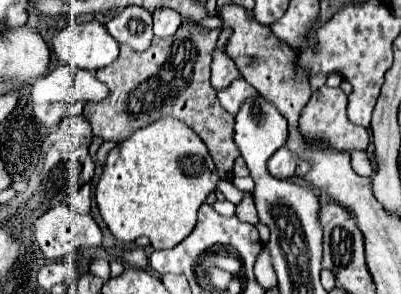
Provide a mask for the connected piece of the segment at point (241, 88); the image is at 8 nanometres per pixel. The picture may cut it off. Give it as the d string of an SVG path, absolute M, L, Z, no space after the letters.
M237 78L229 88L217 92L217 98L219 98L221 106L223 106L229 114L235 116L235 114L239 112L241 102L243 102L245 98L249 98L249 96L255 96L255 94L257 94L257 90L251 88L251 84L245 84L243 78Z

